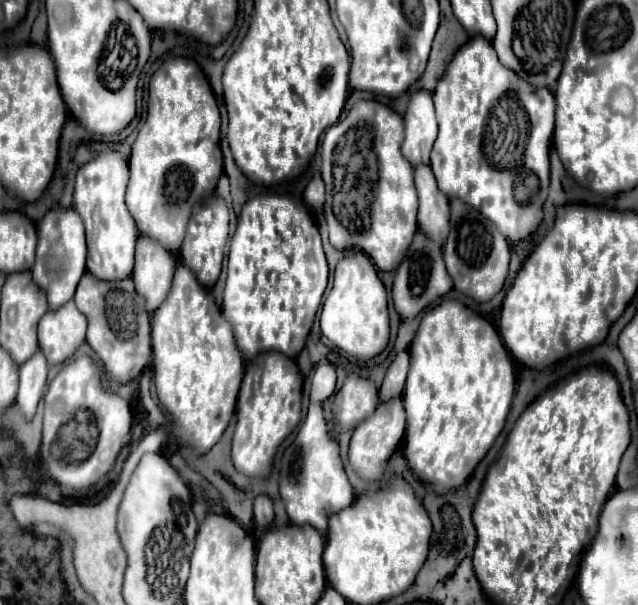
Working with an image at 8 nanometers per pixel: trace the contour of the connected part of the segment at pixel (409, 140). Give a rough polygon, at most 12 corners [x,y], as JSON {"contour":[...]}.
{"contour":[[432,93],[410,95],[402,153],[428,163],[438,135]]}

